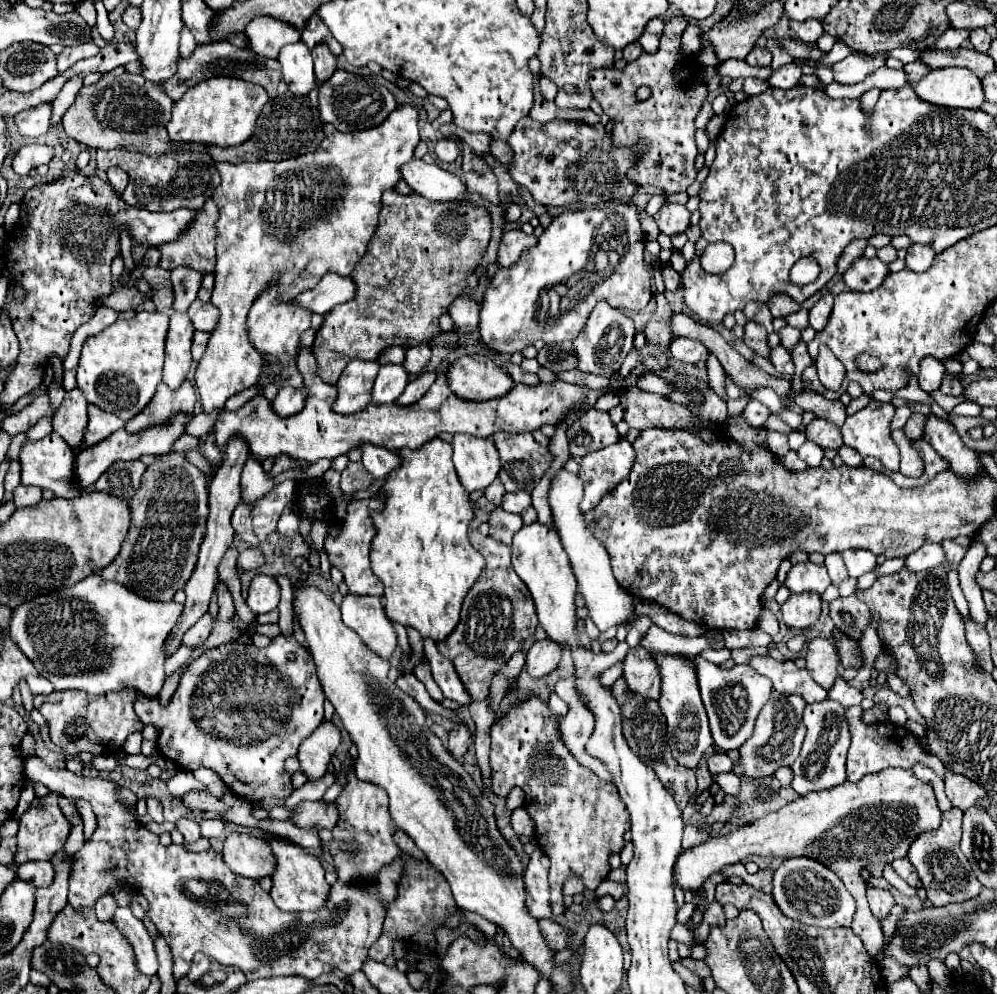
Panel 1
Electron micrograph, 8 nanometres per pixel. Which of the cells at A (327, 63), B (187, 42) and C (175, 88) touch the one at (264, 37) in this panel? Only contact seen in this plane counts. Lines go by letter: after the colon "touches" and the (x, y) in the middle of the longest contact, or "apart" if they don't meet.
A: apart
B: apart
C: touches (262, 56)

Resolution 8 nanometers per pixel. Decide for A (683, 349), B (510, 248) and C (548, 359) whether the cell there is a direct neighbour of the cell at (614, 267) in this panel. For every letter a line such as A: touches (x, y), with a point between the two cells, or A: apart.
A: apart
B: touches (520, 254)
C: touches (559, 342)

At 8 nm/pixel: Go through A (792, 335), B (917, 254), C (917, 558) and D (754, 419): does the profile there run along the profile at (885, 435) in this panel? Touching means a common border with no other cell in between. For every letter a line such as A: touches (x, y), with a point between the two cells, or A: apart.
A: apart
B: apart
C: apart
D: apart

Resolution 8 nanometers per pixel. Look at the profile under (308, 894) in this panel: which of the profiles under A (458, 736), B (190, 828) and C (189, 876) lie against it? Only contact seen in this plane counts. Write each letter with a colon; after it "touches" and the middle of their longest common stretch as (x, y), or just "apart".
A: apart
B: apart
C: touches (299, 912)

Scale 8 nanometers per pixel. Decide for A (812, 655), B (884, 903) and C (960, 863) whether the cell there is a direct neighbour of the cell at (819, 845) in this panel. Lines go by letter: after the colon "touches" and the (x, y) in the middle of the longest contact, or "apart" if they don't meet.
A: apart
B: touches (868, 903)
C: touches (922, 832)

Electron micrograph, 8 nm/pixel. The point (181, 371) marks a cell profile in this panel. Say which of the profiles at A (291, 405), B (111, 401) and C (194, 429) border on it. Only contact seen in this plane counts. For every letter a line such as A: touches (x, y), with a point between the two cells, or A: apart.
A: apart
B: touches (164, 348)
C: apart

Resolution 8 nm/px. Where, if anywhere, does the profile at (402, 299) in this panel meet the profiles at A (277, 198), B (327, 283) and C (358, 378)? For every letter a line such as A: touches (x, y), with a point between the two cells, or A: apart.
A: touches (375, 229)
B: touches (346, 300)
C: touches (349, 363)

